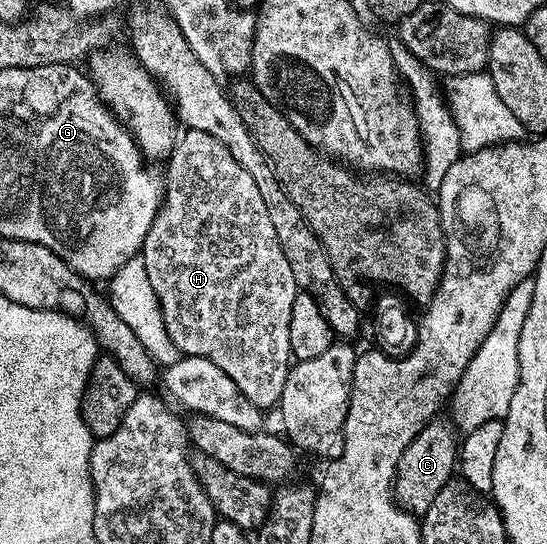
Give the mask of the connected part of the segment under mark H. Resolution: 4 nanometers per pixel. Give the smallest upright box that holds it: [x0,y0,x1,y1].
[142,130,298,409]

